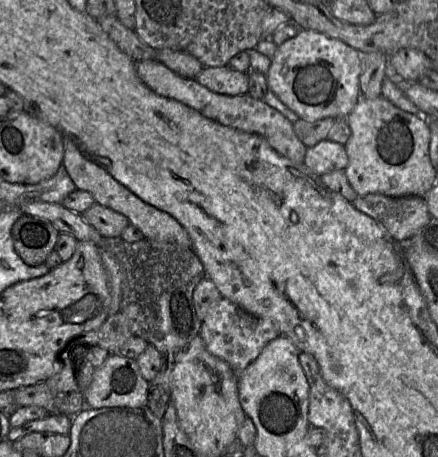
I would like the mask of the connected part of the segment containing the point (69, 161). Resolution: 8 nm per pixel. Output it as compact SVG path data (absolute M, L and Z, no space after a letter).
M64 136L63 143L62 166L66 169L77 189L88 191L92 194L96 203L126 216L129 223L142 232L144 238L191 247L191 239L187 231L171 215L141 200L115 180L106 170L86 158L69 137Z

